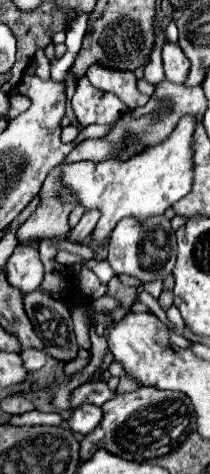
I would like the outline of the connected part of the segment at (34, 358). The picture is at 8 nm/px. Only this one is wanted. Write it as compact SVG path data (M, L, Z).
M28 348L28 350L24 350L20 356L22 356L22 360L24 360L26 370L32 372L32 374L46 364L46 354L44 354L42 350L36 350L36 348Z

